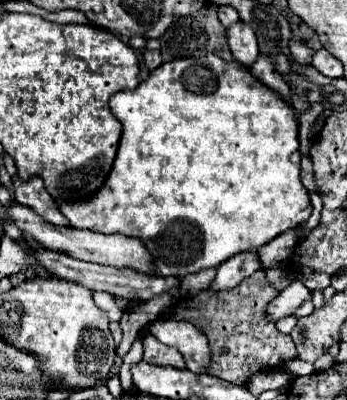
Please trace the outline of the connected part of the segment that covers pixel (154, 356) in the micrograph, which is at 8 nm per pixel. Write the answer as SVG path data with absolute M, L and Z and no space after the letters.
M145 335L143 345L145 345L143 359L145 359L147 363L165 365L165 367L177 367L177 369L183 369L183 367L185 367L185 361L183 361L181 353L179 353L177 349L173 349L173 347L163 345L163 343L157 341L153 335Z

